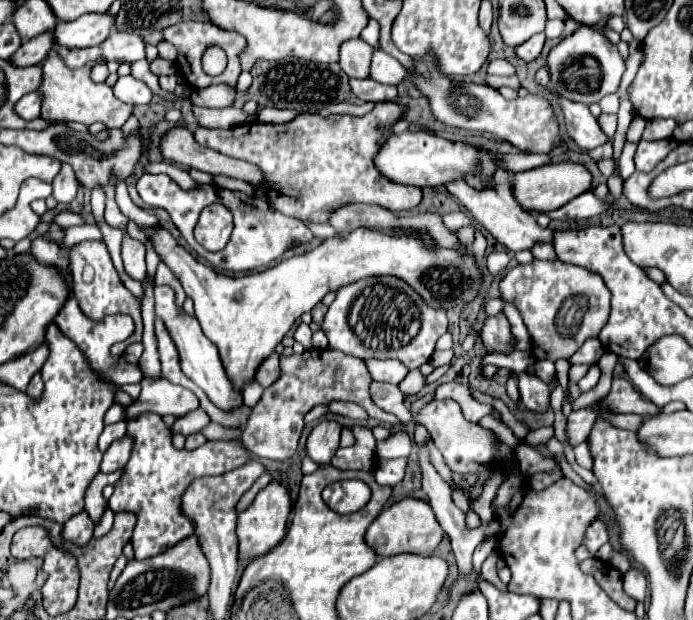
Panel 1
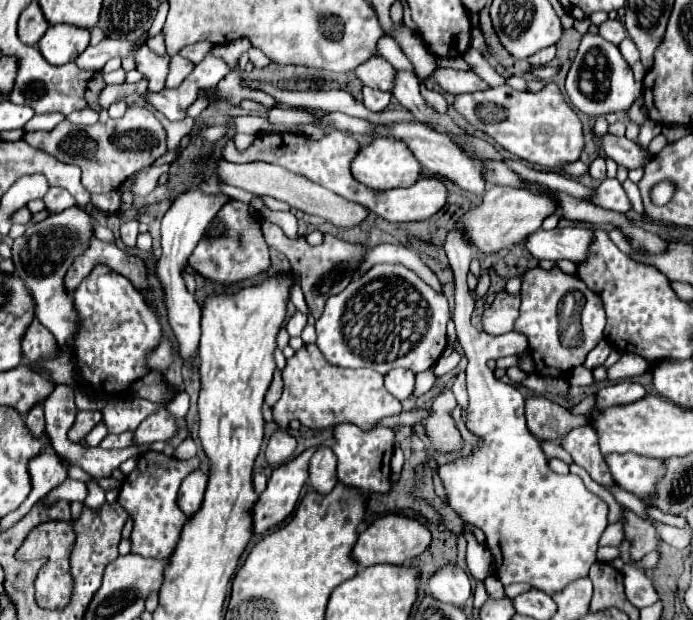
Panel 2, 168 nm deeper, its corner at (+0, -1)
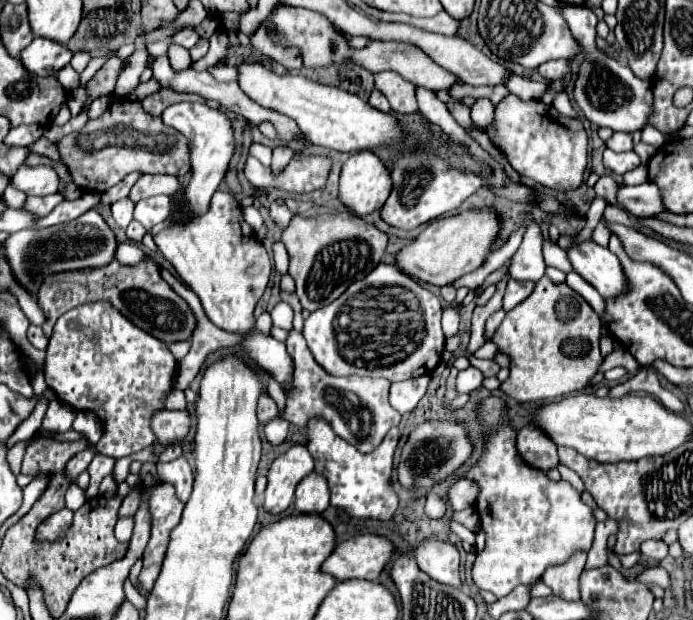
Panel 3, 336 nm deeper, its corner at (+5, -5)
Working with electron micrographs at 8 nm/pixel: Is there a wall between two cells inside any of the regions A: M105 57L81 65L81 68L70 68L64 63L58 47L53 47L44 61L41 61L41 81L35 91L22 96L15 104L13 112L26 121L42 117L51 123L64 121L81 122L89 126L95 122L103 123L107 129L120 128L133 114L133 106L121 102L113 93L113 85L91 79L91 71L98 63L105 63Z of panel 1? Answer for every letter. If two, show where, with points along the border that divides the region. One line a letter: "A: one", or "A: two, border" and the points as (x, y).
A: two, border (35, 91), (40, 99), (41, 116)

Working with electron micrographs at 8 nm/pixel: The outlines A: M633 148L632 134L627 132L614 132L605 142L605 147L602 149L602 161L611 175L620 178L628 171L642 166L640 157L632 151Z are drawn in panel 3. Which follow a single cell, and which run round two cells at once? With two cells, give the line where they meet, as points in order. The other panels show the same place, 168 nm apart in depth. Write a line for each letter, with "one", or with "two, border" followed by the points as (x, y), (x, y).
A: two, border (605, 147), (615, 151), (631, 150)

